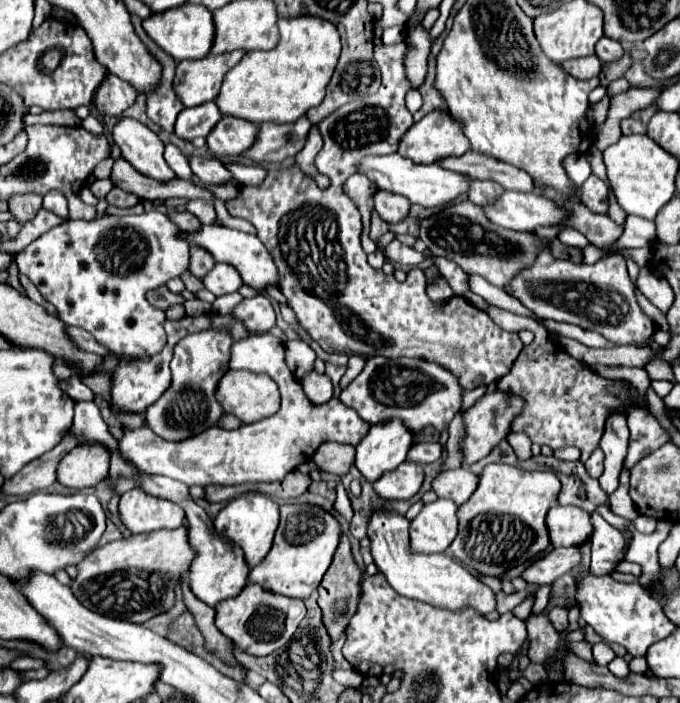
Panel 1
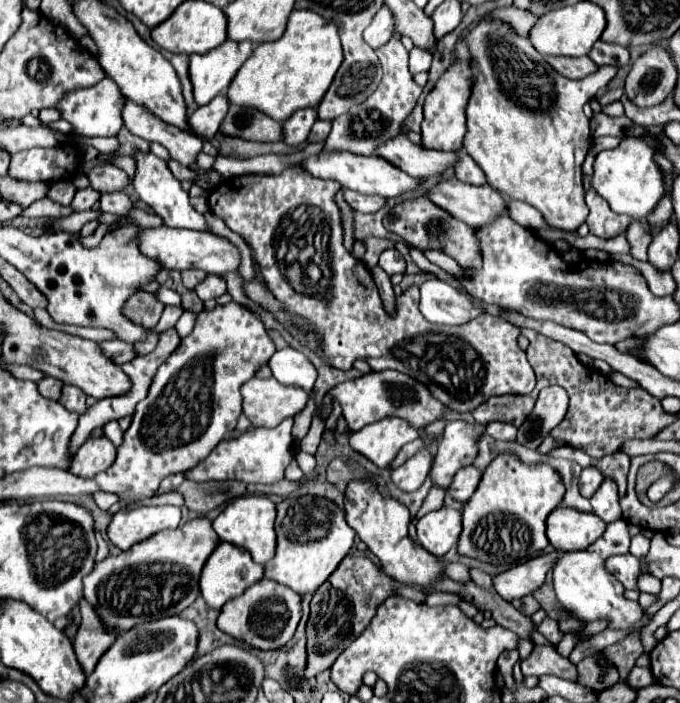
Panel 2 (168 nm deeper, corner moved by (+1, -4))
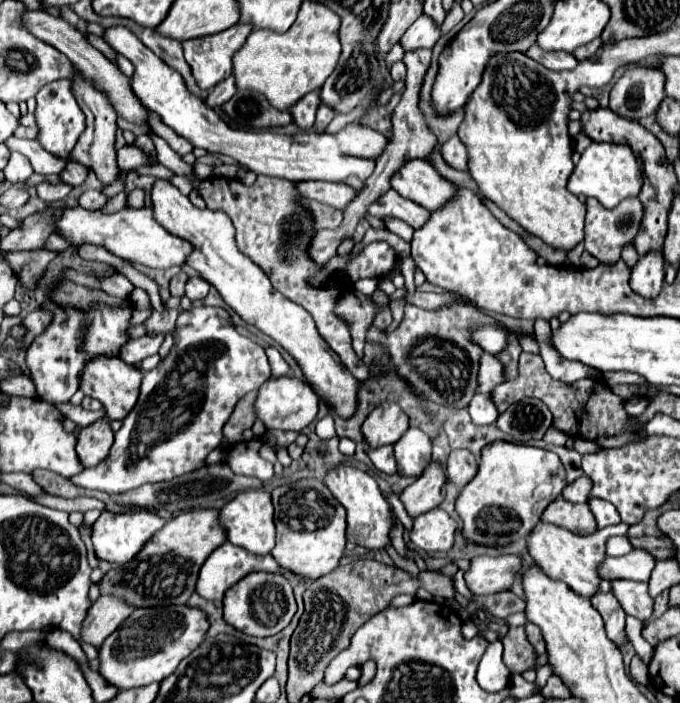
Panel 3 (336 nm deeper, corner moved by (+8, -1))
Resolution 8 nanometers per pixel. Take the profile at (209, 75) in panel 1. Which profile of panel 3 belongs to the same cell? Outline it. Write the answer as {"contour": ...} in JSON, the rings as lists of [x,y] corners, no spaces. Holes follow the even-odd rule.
{"contour":[[[234,24],[224,32],[184,42],[184,58],[202,90],[214,88],[232,74],[232,56],[242,48],[250,32],[250,24]]]}

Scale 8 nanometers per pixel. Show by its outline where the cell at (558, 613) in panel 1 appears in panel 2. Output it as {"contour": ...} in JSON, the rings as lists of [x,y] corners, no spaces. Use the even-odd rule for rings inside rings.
{"contour":[[[545,619],[541,625],[539,625],[539,633],[551,643],[551,645],[557,645],[561,641],[561,635],[559,635],[559,627],[555,623],[555,619]]]}

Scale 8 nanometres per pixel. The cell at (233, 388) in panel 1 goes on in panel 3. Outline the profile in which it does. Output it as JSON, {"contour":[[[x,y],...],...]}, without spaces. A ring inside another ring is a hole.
{"contour":[[[282,376],[282,378],[270,378],[266,380],[256,396],[254,402],[254,412],[256,418],[264,422],[266,428],[280,428],[280,430],[304,430],[318,412],[318,396],[316,392],[304,384],[298,378],[290,378],[290,376]]]}

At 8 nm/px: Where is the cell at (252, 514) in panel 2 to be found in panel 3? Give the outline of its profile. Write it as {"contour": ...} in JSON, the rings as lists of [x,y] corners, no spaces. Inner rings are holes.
{"contour":[[[246,490],[234,496],[222,510],[220,510],[220,526],[226,530],[226,538],[246,548],[252,554],[270,554],[276,546],[276,528],[274,528],[274,508],[270,502],[270,494],[266,490]]]}

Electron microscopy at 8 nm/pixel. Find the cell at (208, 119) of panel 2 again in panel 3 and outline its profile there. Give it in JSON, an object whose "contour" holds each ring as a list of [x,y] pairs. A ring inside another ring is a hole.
{"contour":[[[228,76],[224,82],[216,84],[212,88],[212,92],[208,94],[208,98],[204,100],[204,104],[208,104],[210,108],[220,108],[226,100],[230,100],[236,92],[236,84],[234,84],[234,76]]]}

